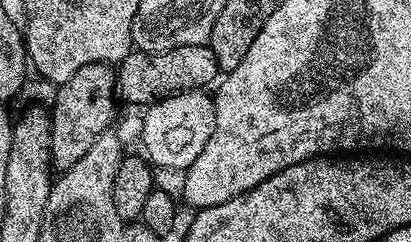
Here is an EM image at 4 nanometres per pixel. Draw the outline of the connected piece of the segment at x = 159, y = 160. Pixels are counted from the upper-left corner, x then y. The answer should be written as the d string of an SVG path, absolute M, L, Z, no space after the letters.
M193 90L157 100L156 103L147 105L145 112L148 113L144 116L140 136L144 139L143 151L147 159L156 168L187 170L194 162L194 158L202 154L206 142L210 142L210 134L214 130L216 121L216 102L207 91Z

